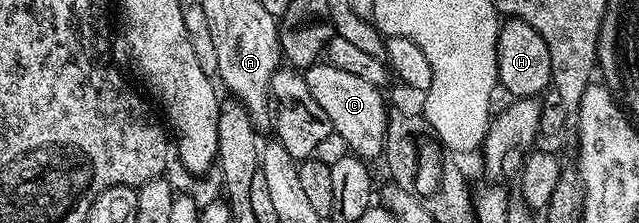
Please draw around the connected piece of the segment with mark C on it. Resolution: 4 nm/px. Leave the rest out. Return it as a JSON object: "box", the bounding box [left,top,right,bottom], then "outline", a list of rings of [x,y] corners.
{"box":[303,62,390,162],"outline":[[[327,62],[313,64],[303,73],[303,77],[318,106],[322,106],[330,117],[332,131],[346,138],[349,149],[368,162],[372,162],[375,156],[376,159],[383,157],[390,115],[390,108],[384,105],[385,93],[375,84],[358,78],[358,74],[346,74],[346,70]]]}

